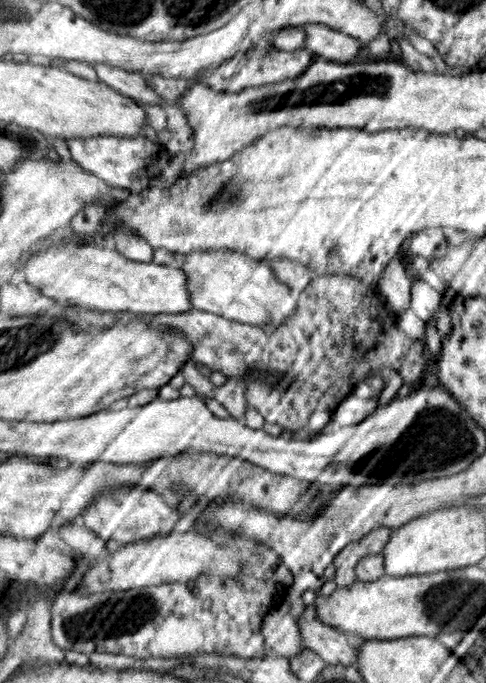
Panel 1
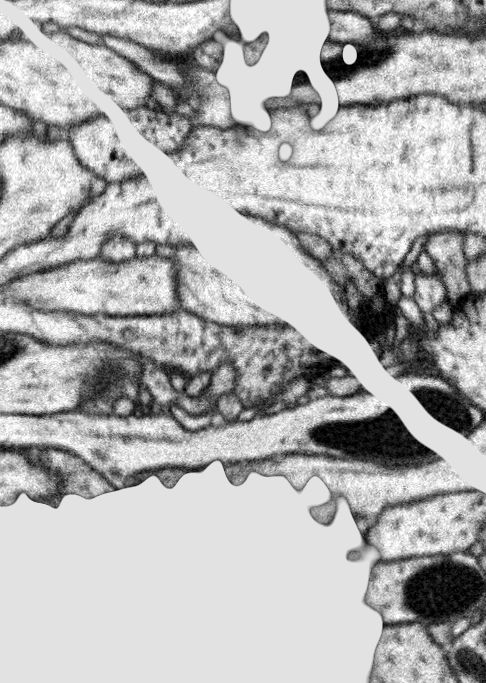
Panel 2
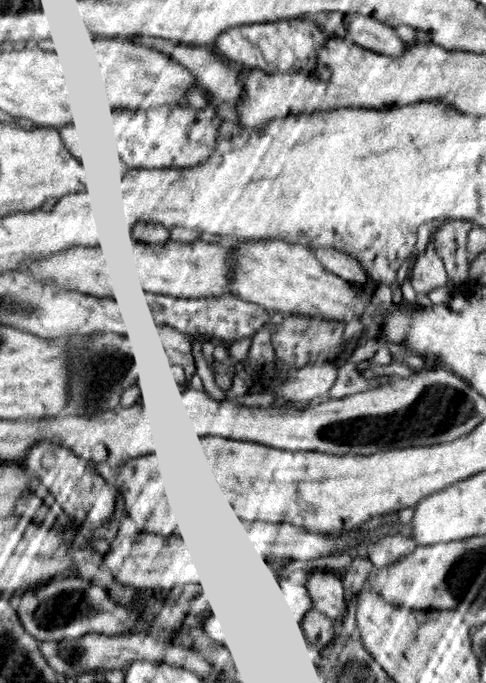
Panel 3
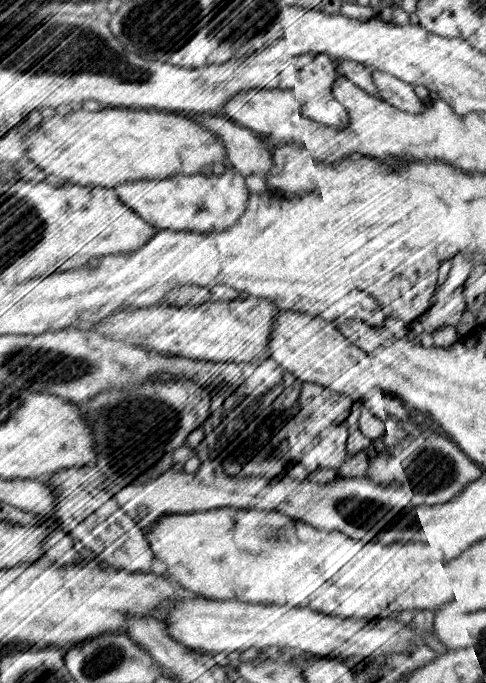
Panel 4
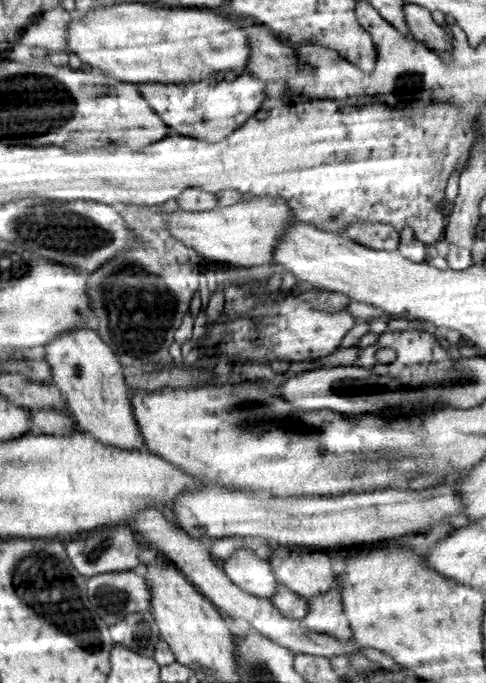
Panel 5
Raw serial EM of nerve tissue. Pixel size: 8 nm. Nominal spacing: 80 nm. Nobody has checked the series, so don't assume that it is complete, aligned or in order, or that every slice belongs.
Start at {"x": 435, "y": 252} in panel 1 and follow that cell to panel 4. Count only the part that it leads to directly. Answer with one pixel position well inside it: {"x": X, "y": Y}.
{"x": 481, "y": 277}

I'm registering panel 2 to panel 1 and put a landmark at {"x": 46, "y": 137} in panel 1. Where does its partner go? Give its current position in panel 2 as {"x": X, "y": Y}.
{"x": 40, "y": 121}

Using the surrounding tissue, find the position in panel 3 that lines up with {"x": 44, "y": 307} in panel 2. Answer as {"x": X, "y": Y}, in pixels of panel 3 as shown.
{"x": 34, "y": 287}

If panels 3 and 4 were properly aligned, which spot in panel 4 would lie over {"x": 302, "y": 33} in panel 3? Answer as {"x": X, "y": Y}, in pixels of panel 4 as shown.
{"x": 309, "y": 69}

